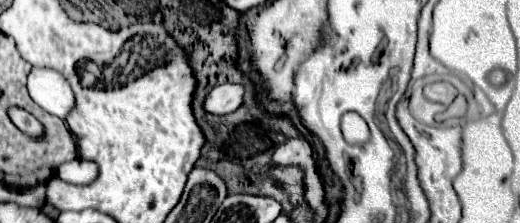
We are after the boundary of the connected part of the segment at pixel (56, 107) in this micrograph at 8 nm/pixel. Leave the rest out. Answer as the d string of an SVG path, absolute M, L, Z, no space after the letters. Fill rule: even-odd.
M32 68L28 74L30 98L46 112L66 118L74 106L74 94L62 74L48 68Z

